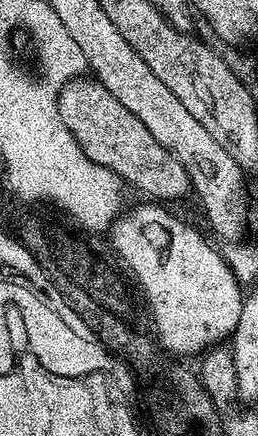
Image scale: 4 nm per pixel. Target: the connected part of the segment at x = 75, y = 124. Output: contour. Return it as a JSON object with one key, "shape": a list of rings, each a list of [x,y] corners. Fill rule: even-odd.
{"shape":[[[79,77],[71,79],[63,87],[58,95],[58,108],[60,117],[72,133],[76,145],[96,165],[104,169],[112,169],[112,173],[120,176],[123,184],[135,187],[138,191],[143,191],[146,197],[154,201],[166,201],[162,199],[182,199],[187,194],[191,194],[192,186],[190,177],[184,165],[140,121],[140,117],[135,117],[100,85],[93,77]]]}

